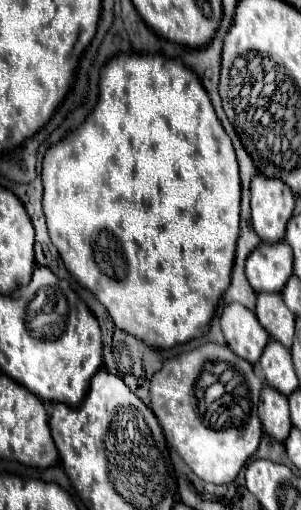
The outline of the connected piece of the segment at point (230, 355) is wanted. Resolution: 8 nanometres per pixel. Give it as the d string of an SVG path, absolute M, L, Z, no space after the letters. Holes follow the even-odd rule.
M204 344L192 352L180 354L178 358L166 360L162 370L158 370L152 378L150 396L152 396L152 410L160 420L160 426L166 434L168 444L180 454L180 458L190 466L190 470L206 482L230 484L234 482L240 468L246 464L246 460L256 452L260 444L262 424L256 410L258 410L262 388L264 388L264 382L260 376L256 376L250 362L238 358L228 346ZM206 362L226 362L234 370L238 370L246 380L246 388L242 388L242 404L226 404L224 420L218 418L210 424L204 422L198 410L196 392L194 392L194 386Z

